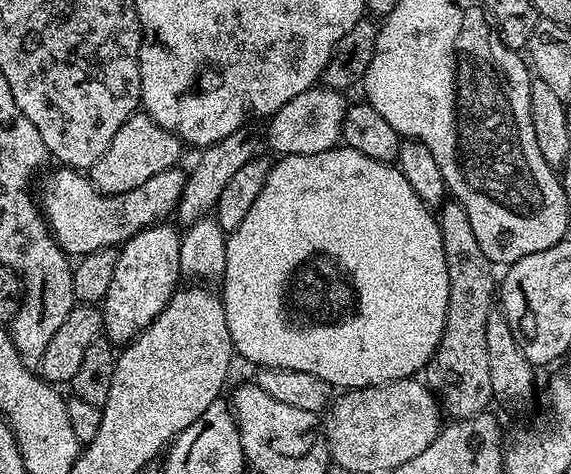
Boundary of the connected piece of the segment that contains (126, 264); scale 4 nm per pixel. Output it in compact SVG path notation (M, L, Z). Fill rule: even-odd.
M154 224L140 230L121 243L117 250L111 288L107 288L107 296L103 300L103 334L114 344L128 344L139 337L149 327L151 320L155 320L155 316L167 308L182 281L179 264L181 234L176 225L161 225Z

